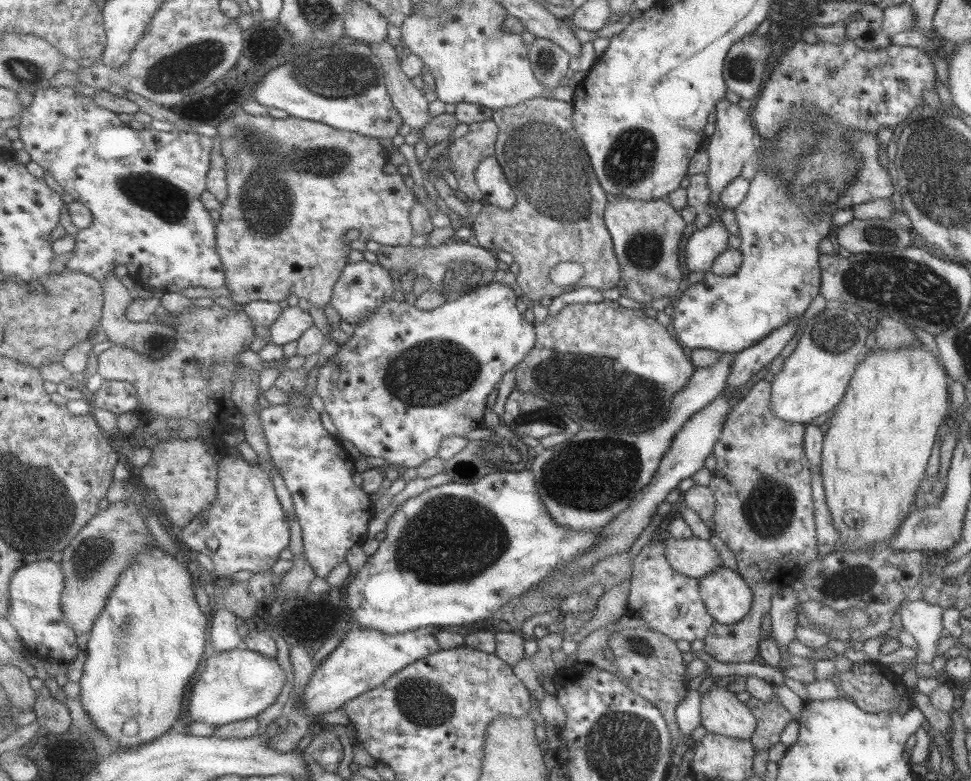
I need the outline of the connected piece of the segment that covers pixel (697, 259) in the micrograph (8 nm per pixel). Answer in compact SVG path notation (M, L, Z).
M710 219L710 223L702 228L691 233L687 239L685 246L685 266L691 271L709 270L713 260L721 254L727 245L727 238L730 234L727 233L725 226L719 219Z

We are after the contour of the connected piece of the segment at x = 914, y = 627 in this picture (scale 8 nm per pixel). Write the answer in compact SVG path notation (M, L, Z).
M925 599L902 601L898 608L903 630L917 643L915 662L930 664L941 636L941 612L943 609Z

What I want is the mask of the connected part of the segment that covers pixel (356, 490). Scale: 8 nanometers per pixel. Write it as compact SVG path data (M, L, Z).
M289 403L269 406L260 410L260 417L268 441L269 451L275 468L281 474L287 489L292 495L295 515L303 532L304 556L315 569L316 574L325 579L329 574L347 560L348 552L356 544L368 538L370 520L375 517L376 510L368 492L362 485L353 482L355 459L343 448L341 439L323 426L321 414L315 408L293 408Z

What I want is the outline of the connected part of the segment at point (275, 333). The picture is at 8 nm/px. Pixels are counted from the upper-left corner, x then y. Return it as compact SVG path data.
M298 305L287 307L269 327L269 342L285 346L298 341L309 328L313 328L313 316Z

